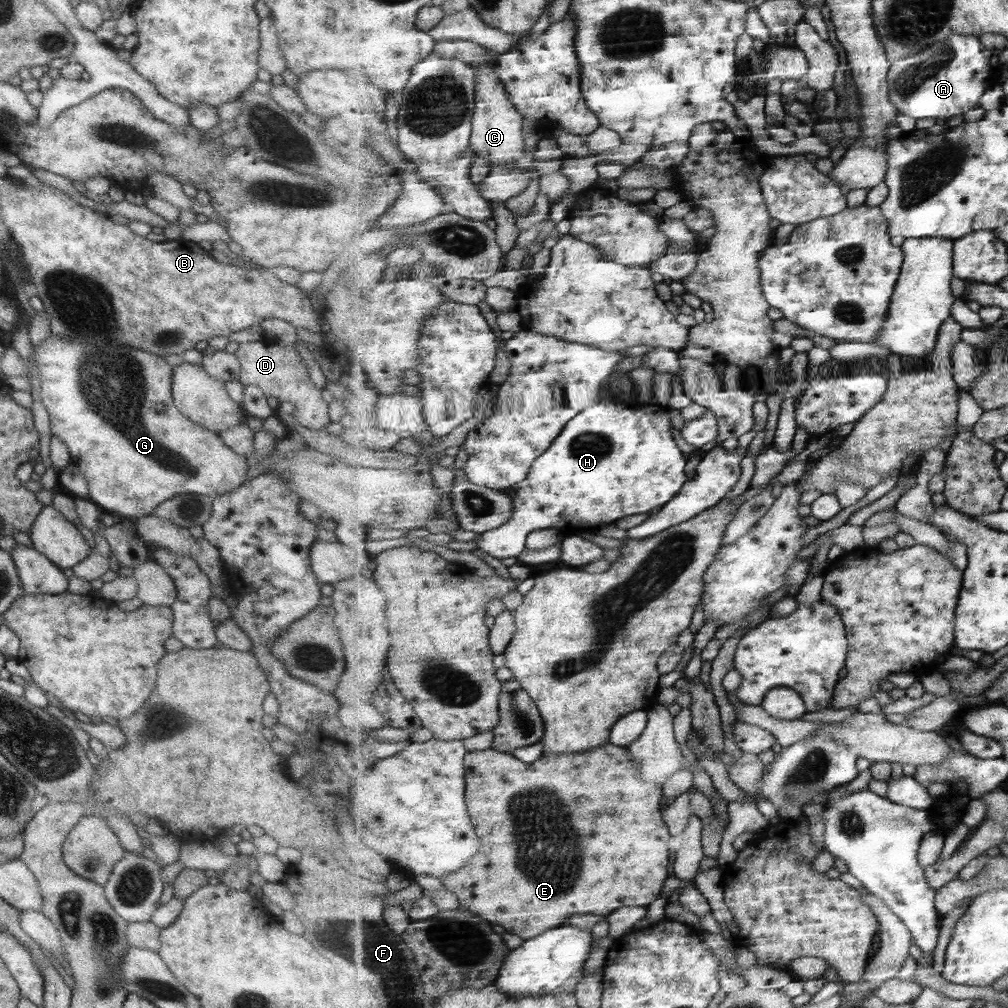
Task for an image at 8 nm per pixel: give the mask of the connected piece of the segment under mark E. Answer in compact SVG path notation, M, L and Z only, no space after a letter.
M604 745L585 753L561 754L552 758L542 757L531 764L518 760L512 754L504 754L490 748L479 752L468 752L465 756L465 766L468 769L466 782L469 815L471 815L473 827L476 828L484 844L481 847L481 853L477 853L467 866L442 879L445 889L461 900L461 907L465 910L471 910L475 916L485 918L493 925L502 926L506 932L529 940L569 922L577 914L587 913L607 917L623 906L647 907L661 896L661 888L669 876L671 854L667 844L672 835L664 820L663 788L659 783L649 784L641 779L641 769L639 769L641 763L636 762L625 748Z

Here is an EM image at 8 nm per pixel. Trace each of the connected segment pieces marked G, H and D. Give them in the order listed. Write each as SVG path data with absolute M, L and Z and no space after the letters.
M47 336L43 342L35 348L35 362L37 363L37 378L39 378L39 390L41 402L48 414L51 434L64 442L69 451L72 462L76 463L79 471L84 475L88 485L87 497L105 512L118 513L122 516L140 517L151 515L153 508L173 498L177 493L193 493L203 496L215 497L238 488L245 482L248 461L241 455L235 454L233 450L226 447L219 438L218 433L211 432L205 427L183 416L173 404L173 397L170 393L172 366L163 357L155 356L143 350L131 350L129 346L119 346L105 342L101 344L83 344L83 342L68 342L63 338L52 338Z
M604 400L585 408L577 414L563 432L533 463L529 477L513 489L513 517L505 525L480 535L477 548L497 558L519 558L527 549L526 537L535 530L555 528L565 538L582 534L584 531L597 530L606 524L612 524L619 518L645 514L653 508L659 510L680 493L687 481L689 459L681 453L677 442L671 436L671 414L669 408L654 403L631 404L613 403Z
M265 337L259 342L244 342L238 344L234 353L241 372L239 382L255 385L266 396L273 396L278 402L287 401L294 406L292 416L297 424L311 430L328 428L331 425L328 413L328 403L321 398L321 389L315 387L307 374L307 370L294 348L284 348Z

